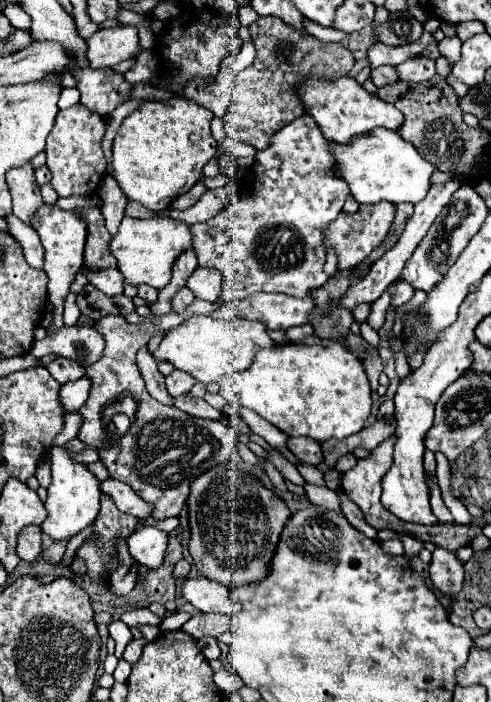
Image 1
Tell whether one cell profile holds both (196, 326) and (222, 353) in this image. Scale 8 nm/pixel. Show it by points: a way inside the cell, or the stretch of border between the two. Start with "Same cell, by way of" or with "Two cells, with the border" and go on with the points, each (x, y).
Same cell, by way of (202, 346)

